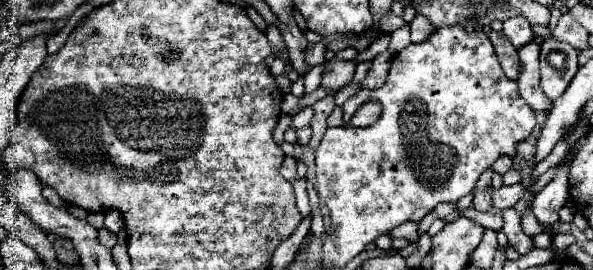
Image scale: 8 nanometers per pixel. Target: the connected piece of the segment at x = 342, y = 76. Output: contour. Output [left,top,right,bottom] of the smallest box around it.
[322,58,356,92]

